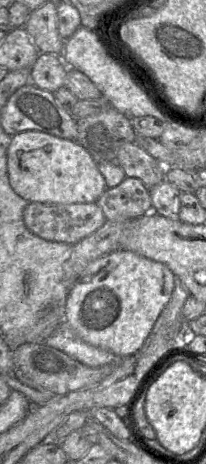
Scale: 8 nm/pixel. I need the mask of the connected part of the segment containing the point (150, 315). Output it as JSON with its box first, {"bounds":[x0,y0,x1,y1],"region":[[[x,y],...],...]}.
{"bounds":[64,249,176,358],"region":[[[119,249],[89,264],[71,287],[64,323],[86,343],[126,358],[144,345],[175,285],[176,276],[166,265]]]}

